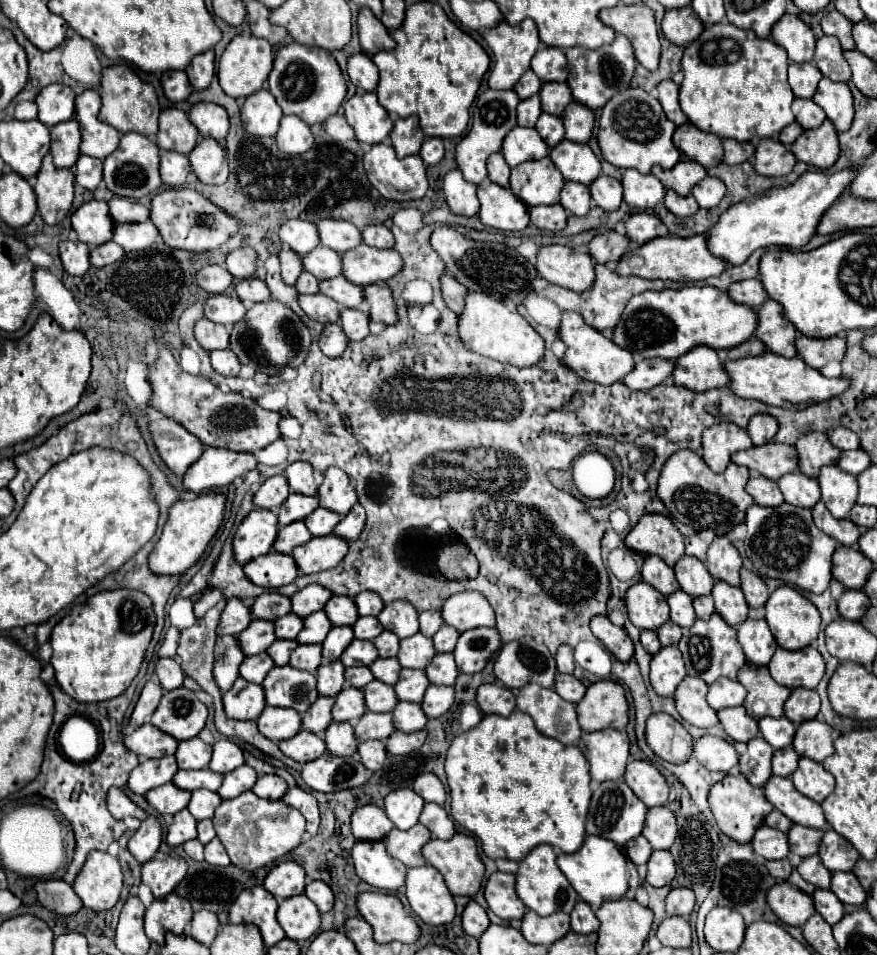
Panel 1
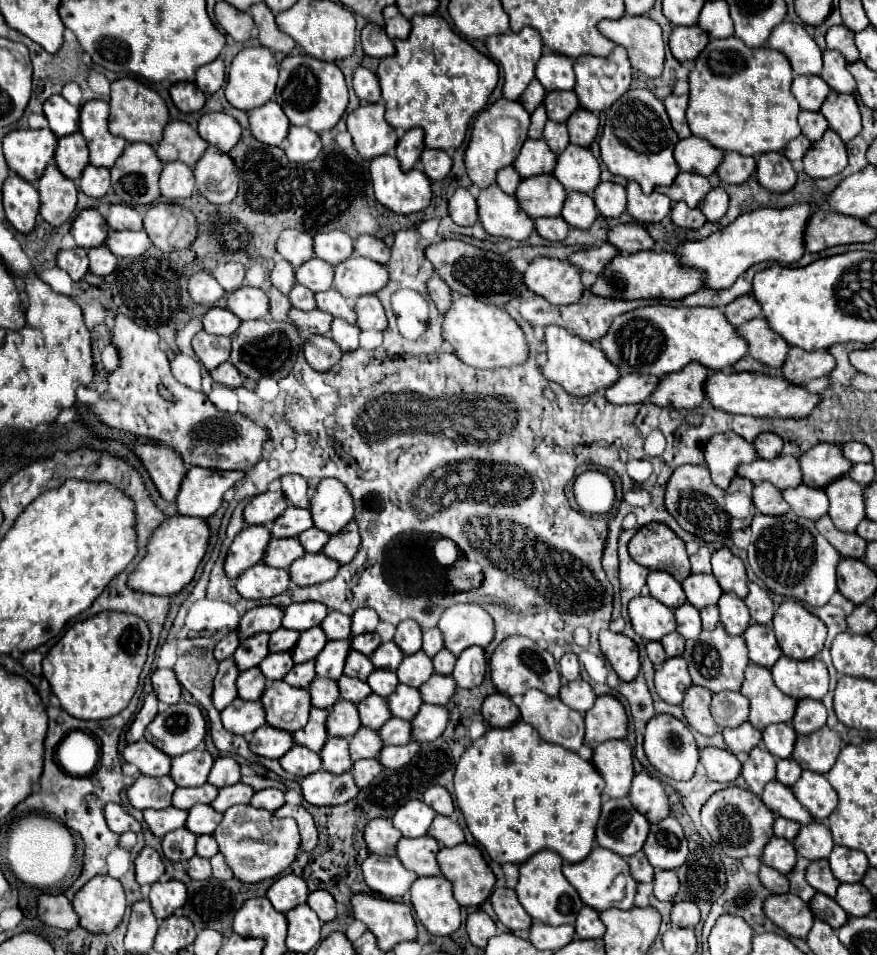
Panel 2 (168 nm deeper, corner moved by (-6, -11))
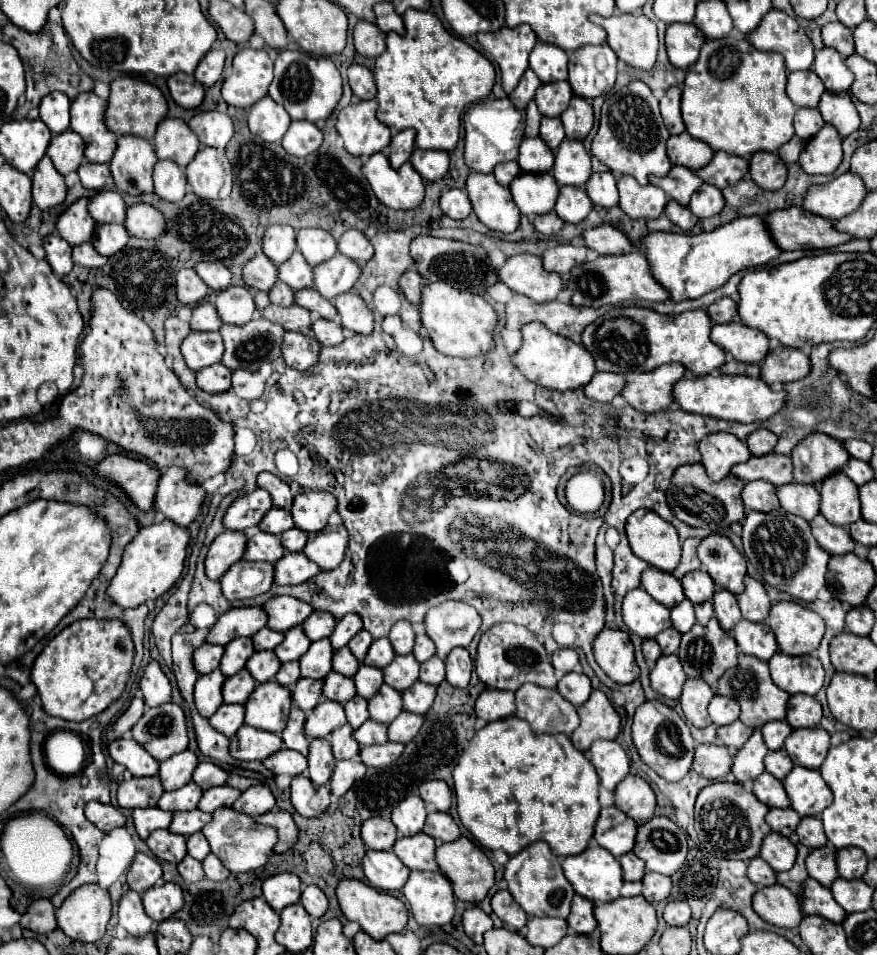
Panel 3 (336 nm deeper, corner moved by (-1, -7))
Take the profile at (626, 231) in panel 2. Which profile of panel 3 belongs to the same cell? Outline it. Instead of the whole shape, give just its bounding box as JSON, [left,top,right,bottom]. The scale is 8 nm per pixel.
[583,224,633,256]

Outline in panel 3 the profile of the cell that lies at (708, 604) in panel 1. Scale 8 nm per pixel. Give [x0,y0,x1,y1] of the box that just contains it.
[695,602,713,624]

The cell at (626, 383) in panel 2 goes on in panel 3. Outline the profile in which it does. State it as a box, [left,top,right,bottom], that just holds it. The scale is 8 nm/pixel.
[583,372,625,402]

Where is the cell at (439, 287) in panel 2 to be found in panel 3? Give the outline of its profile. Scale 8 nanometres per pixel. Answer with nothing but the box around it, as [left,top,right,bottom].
[399,268,423,304]

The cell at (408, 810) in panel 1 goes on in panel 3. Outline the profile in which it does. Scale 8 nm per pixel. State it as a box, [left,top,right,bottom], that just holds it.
[391,794,427,836]

